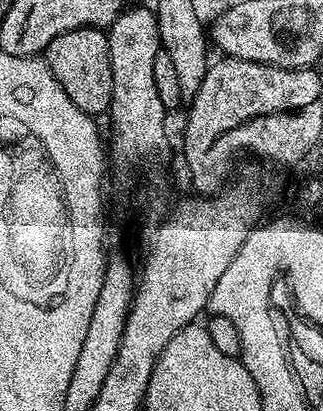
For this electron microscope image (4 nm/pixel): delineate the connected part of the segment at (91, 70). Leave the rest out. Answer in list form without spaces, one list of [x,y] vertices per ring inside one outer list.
[[[83,27],[81,30],[71,30],[59,34],[43,52],[43,58],[50,71],[69,99],[82,112],[92,117],[110,110],[112,101],[112,66],[109,63],[108,39],[106,32],[100,28]]]

